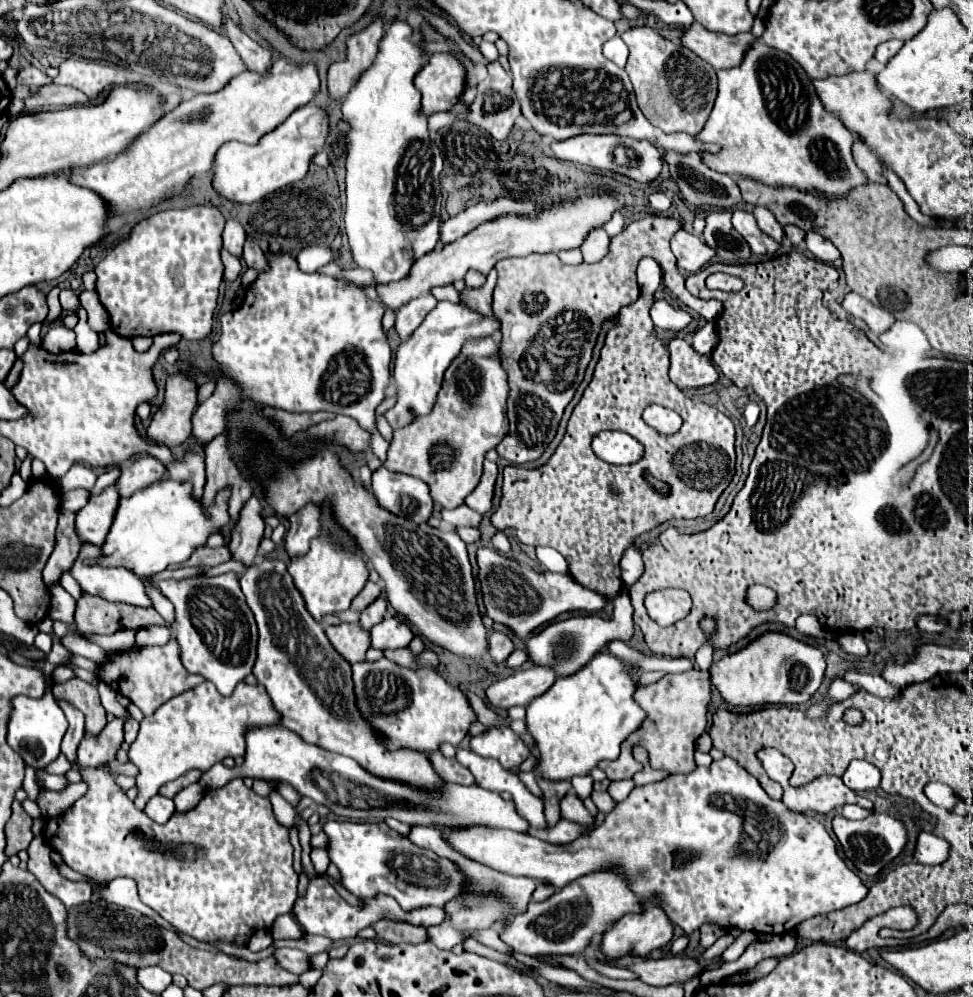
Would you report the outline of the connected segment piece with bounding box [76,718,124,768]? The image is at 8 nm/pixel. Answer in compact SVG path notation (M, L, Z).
M114 718L98 734L98 740L84 740L76 752L76 766L96 768L102 762L116 760L116 750L124 740L124 718Z

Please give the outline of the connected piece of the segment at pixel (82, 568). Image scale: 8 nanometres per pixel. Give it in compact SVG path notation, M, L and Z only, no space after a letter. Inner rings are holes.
M82 542L80 554L70 568L70 574L78 580L84 592L102 596L110 602L126 602L134 606L152 606L144 594L144 582L122 566L100 566L96 564L102 558L102 546ZM92 560L92 564L86 564Z

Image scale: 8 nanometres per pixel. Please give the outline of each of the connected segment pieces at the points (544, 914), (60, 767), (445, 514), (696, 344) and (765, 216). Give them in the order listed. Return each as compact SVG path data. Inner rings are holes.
M590 874L588 878L580 878L580 882L564 886L544 904L530 902L528 910L520 914L520 918L514 918L508 926L502 926L500 940L512 950L528 956L582 954L588 948L588 938L592 938L600 926L608 930L616 918L632 910L640 910L640 900L636 894L630 894L618 874Z
M60 753L55 761L44 768L47 773L55 775L65 774L70 769L71 765L62 753Z
M462 504L454 510L442 510L442 518L456 526L478 526L482 520L482 516L478 512L474 512L472 508L468 508L466 504Z
M708 322L700 330L696 330L690 344L698 354L710 354L718 346L718 342L720 342L720 338L718 338L718 332L716 332L716 326L712 322Z
M756 206L756 208L754 208L754 218L756 218L756 222L758 222L758 226L760 226L760 230L762 230L764 234L768 234L770 238L774 238L776 242L782 242L782 238L784 238L784 228L782 228L782 224L774 218L774 214L772 214L768 208Z

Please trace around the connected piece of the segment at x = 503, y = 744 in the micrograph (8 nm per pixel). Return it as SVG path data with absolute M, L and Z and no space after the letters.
M490 728L472 738L472 750L484 758L496 758L508 770L518 768L530 754L530 748L510 728Z

